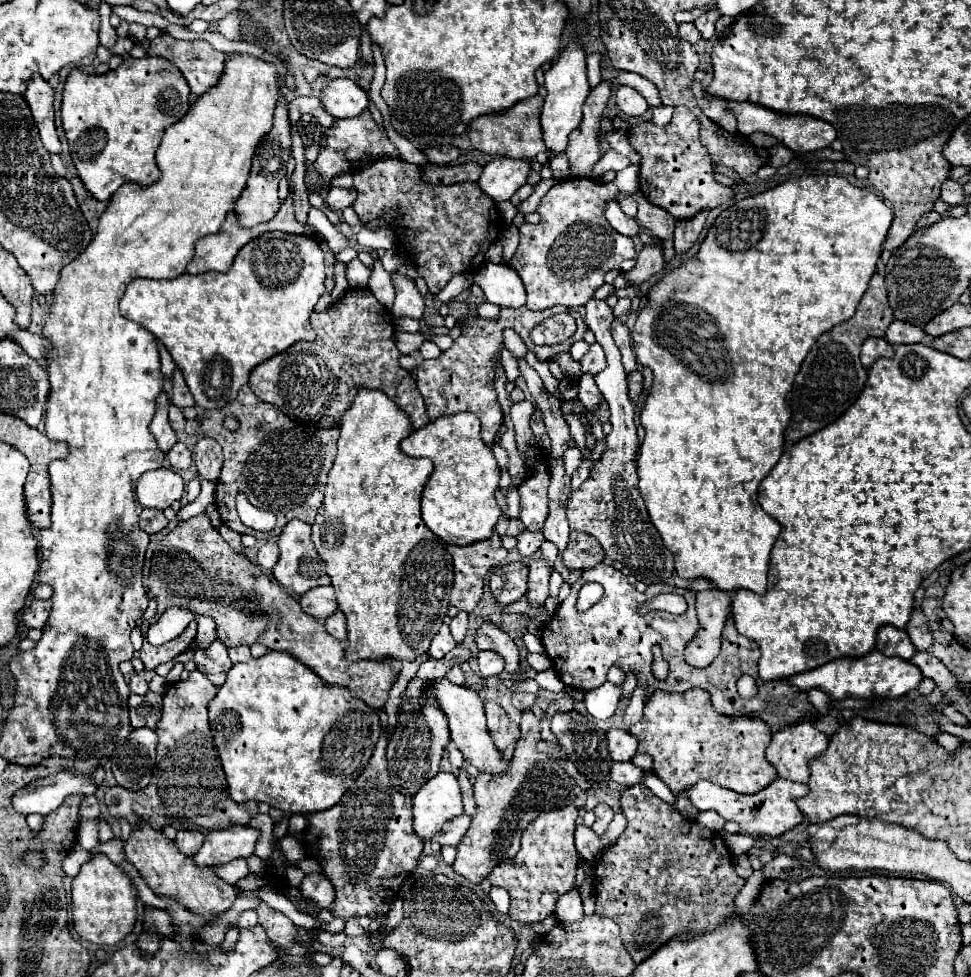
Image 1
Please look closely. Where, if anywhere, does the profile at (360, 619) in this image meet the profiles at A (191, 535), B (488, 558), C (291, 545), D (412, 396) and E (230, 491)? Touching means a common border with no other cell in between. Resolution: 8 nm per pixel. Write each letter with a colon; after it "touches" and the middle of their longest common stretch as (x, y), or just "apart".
A: touches (366, 658)
B: touches (453, 573)
C: touches (320, 556)
D: touches (386, 395)
E: touches (324, 490)

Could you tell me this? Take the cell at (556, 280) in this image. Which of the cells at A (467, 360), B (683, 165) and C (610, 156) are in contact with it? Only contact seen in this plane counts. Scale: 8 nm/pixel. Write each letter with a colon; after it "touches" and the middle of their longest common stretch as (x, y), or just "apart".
A: touches (549, 308)
B: touches (638, 177)
C: touches (624, 168)

